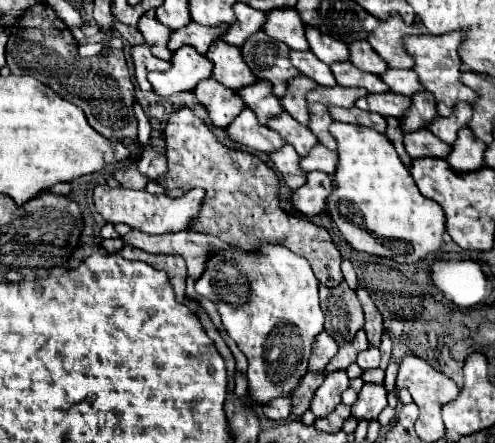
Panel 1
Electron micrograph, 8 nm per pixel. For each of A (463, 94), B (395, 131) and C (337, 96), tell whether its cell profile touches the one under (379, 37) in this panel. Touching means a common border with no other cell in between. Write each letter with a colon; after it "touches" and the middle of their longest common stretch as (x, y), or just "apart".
A: touches (408, 51)
B: apart
C: apart

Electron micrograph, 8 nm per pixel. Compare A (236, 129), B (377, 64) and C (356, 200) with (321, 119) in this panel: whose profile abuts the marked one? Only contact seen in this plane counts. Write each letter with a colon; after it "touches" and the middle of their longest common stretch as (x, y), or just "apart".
A: apart
B: apart
C: touches (333, 135)

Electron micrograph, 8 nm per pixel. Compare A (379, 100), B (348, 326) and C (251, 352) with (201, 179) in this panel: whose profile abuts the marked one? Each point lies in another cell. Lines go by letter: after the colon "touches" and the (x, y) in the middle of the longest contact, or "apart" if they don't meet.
A: apart
B: touches (329, 286)
C: touches (287, 249)

